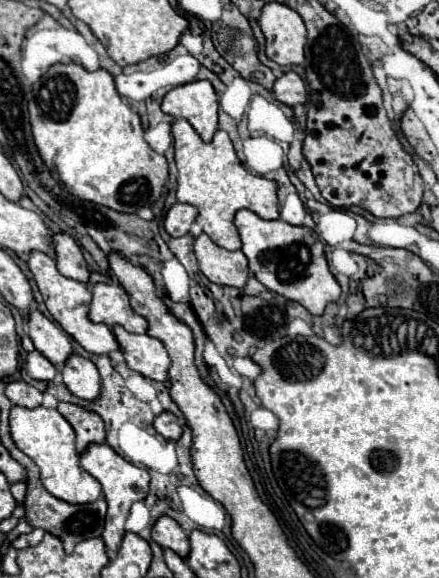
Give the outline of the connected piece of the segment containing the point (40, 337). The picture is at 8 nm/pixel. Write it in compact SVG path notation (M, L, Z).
M30 309L28 313L28 335L36 351L46 355L54 365L64 363L66 357L72 353L68 335L38 309Z

